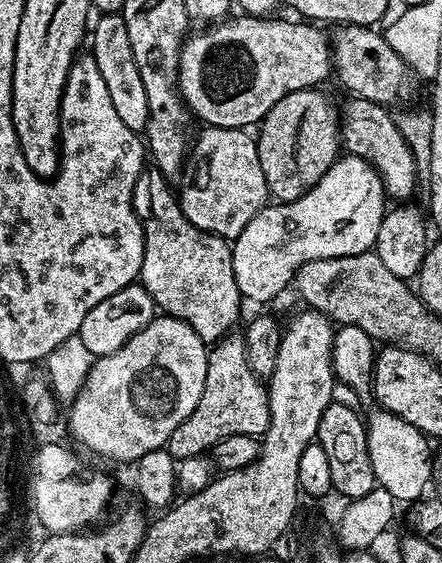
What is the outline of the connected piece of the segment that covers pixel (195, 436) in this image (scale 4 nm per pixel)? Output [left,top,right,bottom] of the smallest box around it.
[167,332,270,463]

